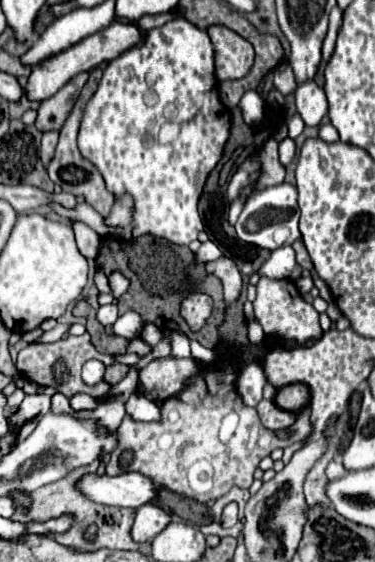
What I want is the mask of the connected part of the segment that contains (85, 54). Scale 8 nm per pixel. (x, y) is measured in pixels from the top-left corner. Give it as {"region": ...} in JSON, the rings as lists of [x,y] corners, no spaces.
{"region":[[[113,22],[109,24],[107,28],[83,38],[81,42],[69,46],[67,50],[51,56],[51,58],[45,58],[41,60],[29,74],[27,78],[27,84],[25,84],[25,96],[29,100],[37,100],[37,102],[43,102],[47,98],[51,98],[61,86],[65,86],[73,76],[81,74],[81,72],[87,72],[87,70],[93,70],[95,66],[99,66],[101,62],[109,62],[113,58],[117,58],[121,52],[129,50],[131,46],[135,46],[137,42],[141,40],[141,32],[139,28],[131,26],[131,24],[121,24],[121,22]]]}

